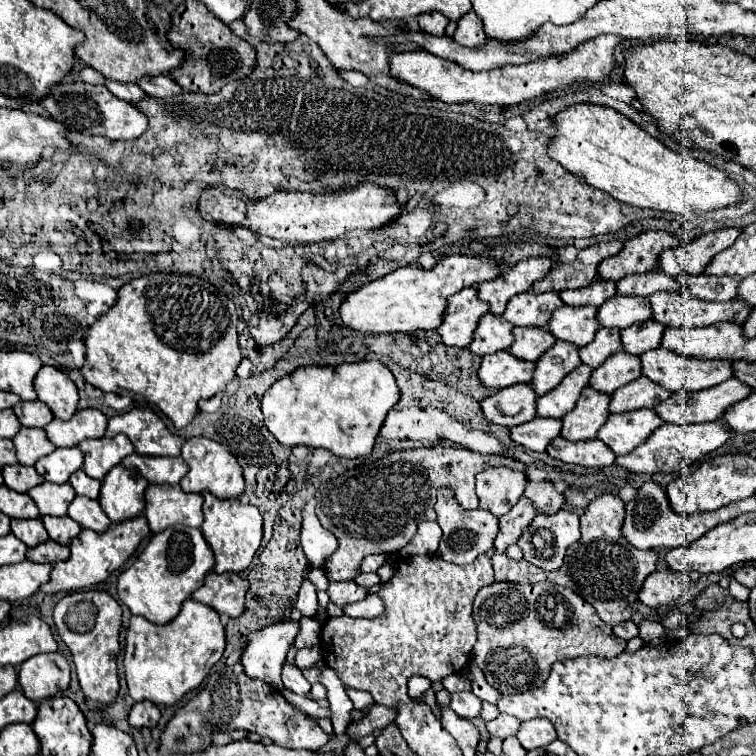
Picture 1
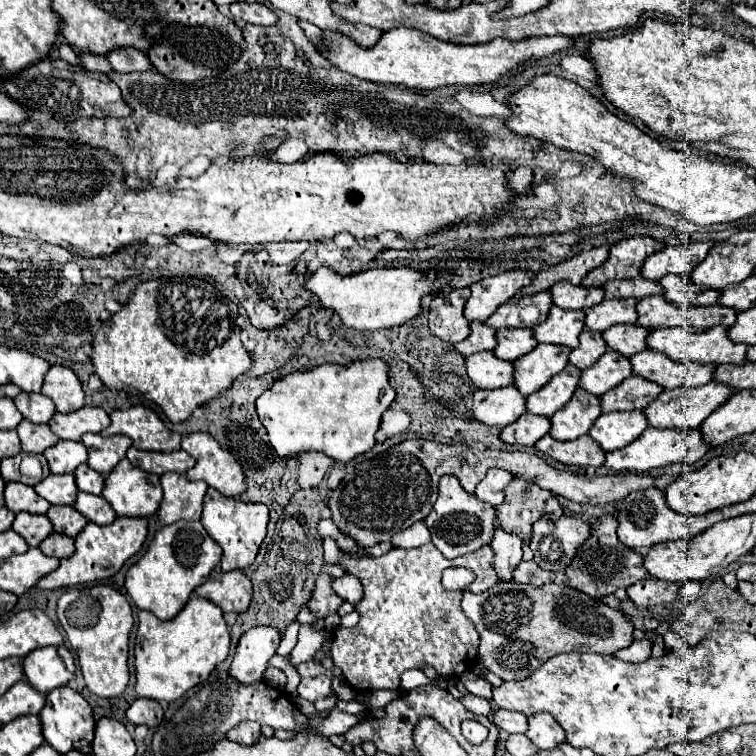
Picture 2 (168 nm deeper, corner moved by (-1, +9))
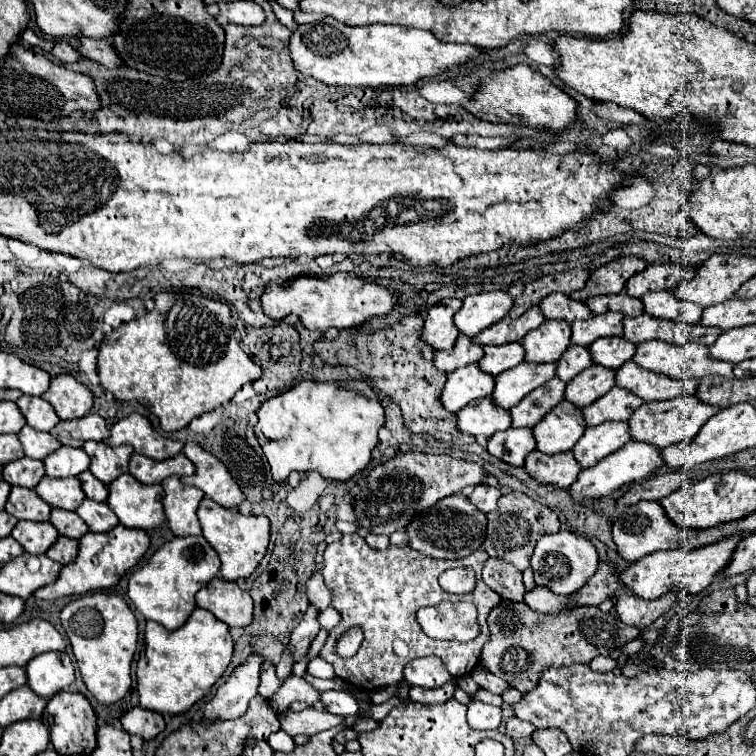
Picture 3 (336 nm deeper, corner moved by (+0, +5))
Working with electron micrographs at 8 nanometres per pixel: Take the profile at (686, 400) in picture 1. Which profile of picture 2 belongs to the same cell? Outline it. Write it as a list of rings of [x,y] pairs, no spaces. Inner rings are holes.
[[[711,381],[709,385],[703,387],[695,387],[695,389],[687,389],[687,387],[679,387],[679,389],[665,389],[659,393],[659,397],[655,401],[651,401],[647,405],[647,409],[643,411],[647,417],[649,427],[657,427],[657,429],[679,429],[683,433],[697,429],[723,401],[727,401],[731,397],[731,389],[723,387],[723,383],[715,383]]]

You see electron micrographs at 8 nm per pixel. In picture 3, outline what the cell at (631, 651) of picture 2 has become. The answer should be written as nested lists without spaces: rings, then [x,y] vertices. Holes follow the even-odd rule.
[[[598,657],[598,659],[594,659],[594,661],[590,663],[590,667],[592,667],[594,671],[612,671],[616,665],[618,665],[618,661],[612,659],[612,657]]]

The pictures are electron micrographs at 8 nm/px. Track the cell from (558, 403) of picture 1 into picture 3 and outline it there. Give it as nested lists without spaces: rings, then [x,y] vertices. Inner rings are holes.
[[[558,377],[546,381],[542,387],[526,395],[516,407],[510,409],[514,427],[534,427],[552,407],[564,401],[566,383]]]

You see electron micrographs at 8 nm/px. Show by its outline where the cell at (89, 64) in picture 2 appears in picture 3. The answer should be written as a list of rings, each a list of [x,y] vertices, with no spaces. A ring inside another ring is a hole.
[[[58,41],[58,43],[54,45],[52,53],[54,53],[54,57],[58,57],[62,63],[76,63],[76,61],[80,61],[78,51],[76,51],[68,41]]]

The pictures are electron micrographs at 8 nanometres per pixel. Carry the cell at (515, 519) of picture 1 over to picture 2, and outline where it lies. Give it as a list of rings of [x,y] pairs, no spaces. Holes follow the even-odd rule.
[[[495,529],[495,535],[489,545],[493,549],[491,565],[495,567],[499,581],[513,581],[513,571],[523,557],[523,551],[521,551],[523,541],[515,535],[505,533],[503,529]]]

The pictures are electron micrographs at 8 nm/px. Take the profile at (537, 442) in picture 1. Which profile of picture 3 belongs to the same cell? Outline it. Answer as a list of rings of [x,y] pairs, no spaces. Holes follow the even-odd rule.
[[[510,427],[508,431],[494,433],[486,449],[510,465],[524,465],[524,457],[536,449],[536,439],[530,427]]]

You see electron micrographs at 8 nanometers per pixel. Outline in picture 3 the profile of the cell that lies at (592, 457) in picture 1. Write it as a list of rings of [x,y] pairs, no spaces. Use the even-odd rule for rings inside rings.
[[[534,449],[532,453],[526,455],[524,467],[534,479],[538,479],[538,483],[552,487],[570,487],[582,471],[572,451],[546,455]]]

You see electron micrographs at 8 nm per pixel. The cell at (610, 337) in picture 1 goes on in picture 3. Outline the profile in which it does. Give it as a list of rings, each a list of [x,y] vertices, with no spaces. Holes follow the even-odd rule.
[[[570,345],[566,349],[566,353],[562,355],[556,375],[564,381],[572,381],[576,375],[580,375],[584,369],[588,369],[592,365],[592,353],[588,347],[576,347]]]

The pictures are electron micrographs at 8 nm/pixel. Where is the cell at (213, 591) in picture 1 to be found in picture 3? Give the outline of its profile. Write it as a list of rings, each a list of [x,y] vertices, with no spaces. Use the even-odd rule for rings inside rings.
[[[220,577],[212,579],[196,593],[196,605],[212,611],[230,627],[246,627],[252,619],[252,597],[236,583]]]

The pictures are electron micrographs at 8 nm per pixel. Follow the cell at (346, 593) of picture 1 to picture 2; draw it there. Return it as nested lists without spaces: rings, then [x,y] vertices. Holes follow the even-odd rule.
[[[321,573],[319,579],[315,581],[313,595],[311,595],[309,603],[307,603],[307,607],[309,607],[309,611],[311,611],[311,615],[315,619],[329,617],[343,603],[343,599],[339,595],[335,595],[335,591],[331,589],[331,581],[333,581],[333,577],[327,575],[327,573]]]

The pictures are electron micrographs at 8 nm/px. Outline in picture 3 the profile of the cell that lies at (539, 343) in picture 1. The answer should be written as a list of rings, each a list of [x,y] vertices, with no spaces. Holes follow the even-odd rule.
[[[504,343],[504,345],[484,345],[484,357],[478,361],[482,369],[490,375],[498,375],[506,369],[516,367],[524,361],[524,347],[522,343]]]

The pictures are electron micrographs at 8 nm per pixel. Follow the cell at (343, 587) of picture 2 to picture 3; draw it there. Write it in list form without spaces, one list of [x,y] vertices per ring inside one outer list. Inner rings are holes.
[[[316,571],[310,577],[310,583],[308,583],[308,601],[312,605],[316,605],[318,611],[330,607],[330,603],[332,603],[332,593],[330,593],[330,589],[326,587],[326,583],[322,579],[322,571]]]

